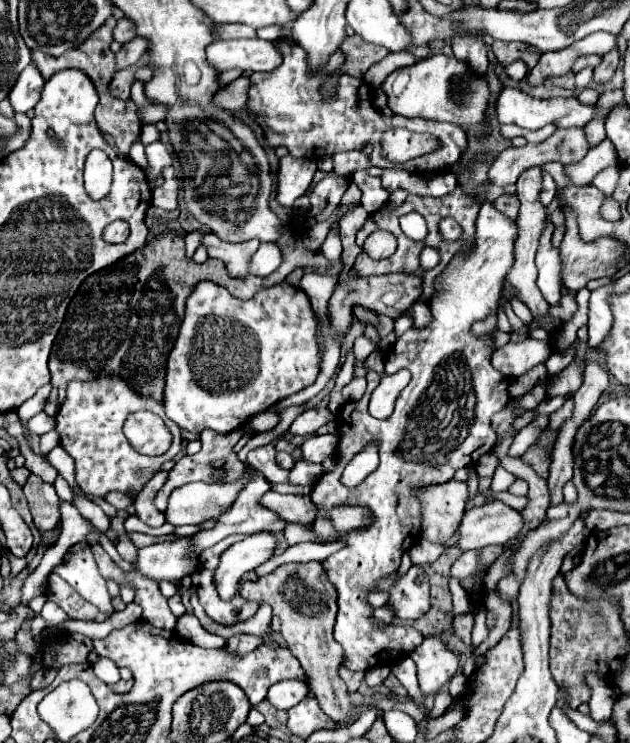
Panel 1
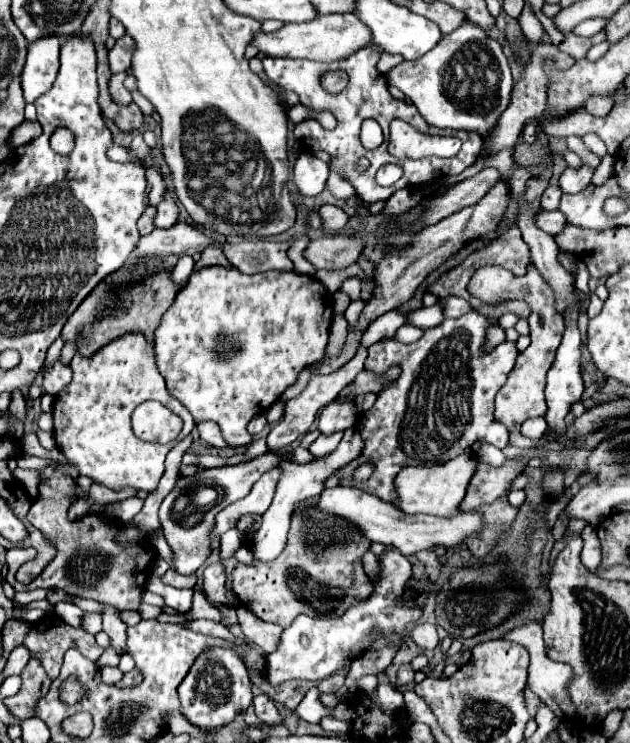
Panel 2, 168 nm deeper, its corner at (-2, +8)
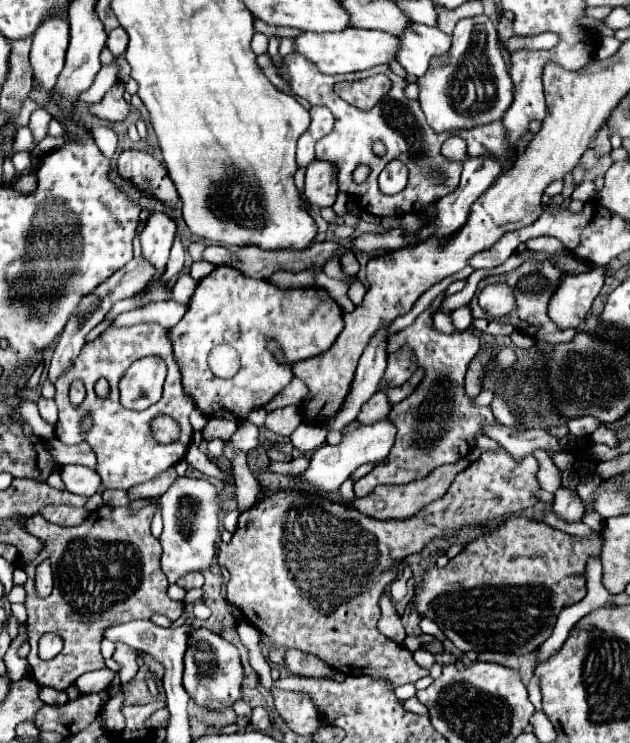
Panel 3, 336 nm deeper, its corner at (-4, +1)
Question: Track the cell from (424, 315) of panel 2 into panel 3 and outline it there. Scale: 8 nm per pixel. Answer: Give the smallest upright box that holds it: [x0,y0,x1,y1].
[451,307,473,331]

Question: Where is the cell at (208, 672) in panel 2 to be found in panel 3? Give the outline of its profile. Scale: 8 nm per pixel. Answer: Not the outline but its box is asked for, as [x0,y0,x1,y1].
[183,627,243,709]

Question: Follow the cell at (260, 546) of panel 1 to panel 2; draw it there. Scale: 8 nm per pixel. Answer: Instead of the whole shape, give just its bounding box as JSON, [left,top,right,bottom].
[249,428,363,562]

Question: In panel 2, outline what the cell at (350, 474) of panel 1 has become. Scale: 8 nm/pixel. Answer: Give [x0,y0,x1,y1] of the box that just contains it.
[353,462,373,482]

